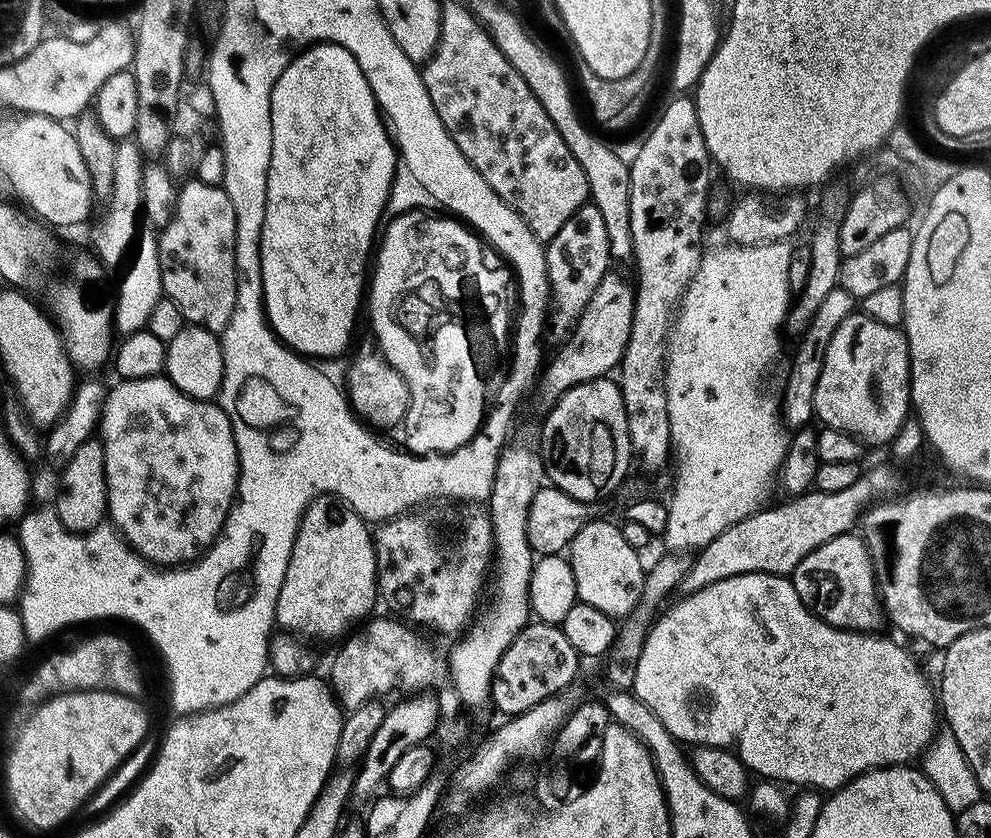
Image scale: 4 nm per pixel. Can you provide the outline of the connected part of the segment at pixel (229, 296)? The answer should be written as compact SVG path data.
M195 178L181 183L176 193L176 207L159 233L158 241L163 295L182 310L189 325L223 333L236 305L234 202L230 202L219 184L207 184Z

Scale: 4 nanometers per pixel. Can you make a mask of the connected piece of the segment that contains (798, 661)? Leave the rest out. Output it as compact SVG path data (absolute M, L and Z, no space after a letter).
M755 572L754 574L742 574L741 576L731 576L722 582L714 582L710 586L706 586L697 592L687 593L664 617L661 615L659 619L653 623L652 627L648 630L648 636L644 639L642 652L636 660L636 673L634 674L634 682L631 686L631 691L642 702L646 702L646 706L650 706L650 710L654 710L654 714L658 714L658 719L662 722L662 726L666 726L666 730L670 730L670 734L674 734L674 738L683 742L688 746L703 746L705 748L726 748L736 753L744 765L748 767L749 773L755 774L757 777L771 780L773 782L783 782L788 784L800 784L796 786L807 786L812 790L835 790L844 787L857 776L863 772L870 772L873 768L890 768L893 766L904 766L912 760L921 755L927 749L928 745L932 743L937 731L938 725L938 696L932 688L928 685L928 680L924 677L922 669L916 665L916 660L903 648L900 644L895 644L892 640L887 640L886 637L880 636L881 634L873 634L871 632L854 632L847 628L835 628L833 624L827 624L825 620L819 620L811 610L804 605L802 598L798 598L796 587L792 584L791 579L786 576L771 576L770 574L762 574Z

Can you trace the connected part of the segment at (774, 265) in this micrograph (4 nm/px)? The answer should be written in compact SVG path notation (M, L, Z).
M774 241L767 244L740 245L729 243L728 248L716 248L707 253L706 258L698 266L694 278L690 282L688 291L684 294L682 311L678 316L678 328L684 333L675 337L666 357L666 383L668 386L668 413L670 414L670 434L674 449L674 464L676 460L676 489L672 492L672 500L668 504L668 528L662 537L663 543L669 544L671 551L676 554L692 554L704 548L722 530L734 526L734 522L742 522L742 518L752 516L769 503L772 496L772 487L777 487L778 477L787 456L790 441L789 433L782 419L782 400L779 395L764 389L764 379L768 371L776 364L780 356L780 327L789 319L790 289L788 287L788 271L793 245L785 241Z

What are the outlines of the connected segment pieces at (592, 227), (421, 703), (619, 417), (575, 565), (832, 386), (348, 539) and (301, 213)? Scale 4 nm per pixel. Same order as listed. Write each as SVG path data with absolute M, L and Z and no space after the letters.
M591 202L584 204L567 220L562 230L545 247L550 293L550 332L567 337L579 323L590 298L610 270L609 239L600 210Z
M432 694L405 695L403 698L397 699L400 701L393 708L389 707L385 711L382 726L378 726L378 734L374 734L367 741L369 743L368 749L364 752L364 762L360 766L360 773L357 771L354 776L354 796L357 801L359 799L366 800L366 802L371 801L381 791L379 788L385 787L388 775L394 770L394 766L398 763L398 758L402 758L402 754L406 754L406 750L410 750L410 746L418 746L425 743L429 739L427 736L431 737L435 733L441 712L439 706L436 705L435 698L428 695Z
M601 378L574 386L561 398L558 406L543 417L542 438L538 448L547 479L566 494L585 502L608 496L624 480L628 463L633 463L630 430L626 422L626 406L622 402L620 385L615 379Z
M589 519L572 540L571 552L570 563L579 603L594 606L594 610L602 610L602 614L613 618L628 616L644 589L646 568L640 565L641 553L622 538L620 524Z
M853 314L846 318L830 340L826 350L822 374L814 390L813 410L815 419L825 428L836 428L852 435L865 445L891 445L905 419L910 416L912 399L912 367L908 353L908 338L900 328L882 326L874 318Z
M318 496L309 504L300 518L290 562L286 566L286 578L282 582L276 603L276 624L284 627L281 629L285 633L297 638L307 638L309 641L332 640L340 635L343 637L349 629L359 625L369 615L367 612L378 604L376 545L373 533L370 528L368 532L367 527L369 525L363 516L359 516L349 504L331 496Z
M298 46L294 52L285 59L285 68L279 68L276 75L272 76L272 88L280 88L276 80L284 76L292 76L296 72L296 88L300 91L300 60L302 54L308 55L308 68L304 68L304 80L308 80L308 112L304 108L294 108L288 102L278 104L278 122L274 116L270 118L268 114L268 156L270 157L270 170L266 170L266 195L264 204L260 204L260 237L258 238L258 254L256 255L256 268L262 269L262 290L264 291L264 315L268 317L268 325L265 331L268 336L279 338L289 351L300 350L312 359L312 352L316 354L328 354L328 352L338 352L345 341L348 341L348 328L352 328L352 308L356 308L356 292L360 292L360 264L364 264L364 248L368 248L368 236L372 236L372 224L376 224L376 212L380 212L381 206L386 206L386 196L390 194L389 177L398 176L398 153L395 143L386 127L386 121L381 113L380 107L376 105L374 94L370 90L370 83L362 72L358 62L349 56L346 50L331 46L314 46L304 48Z

